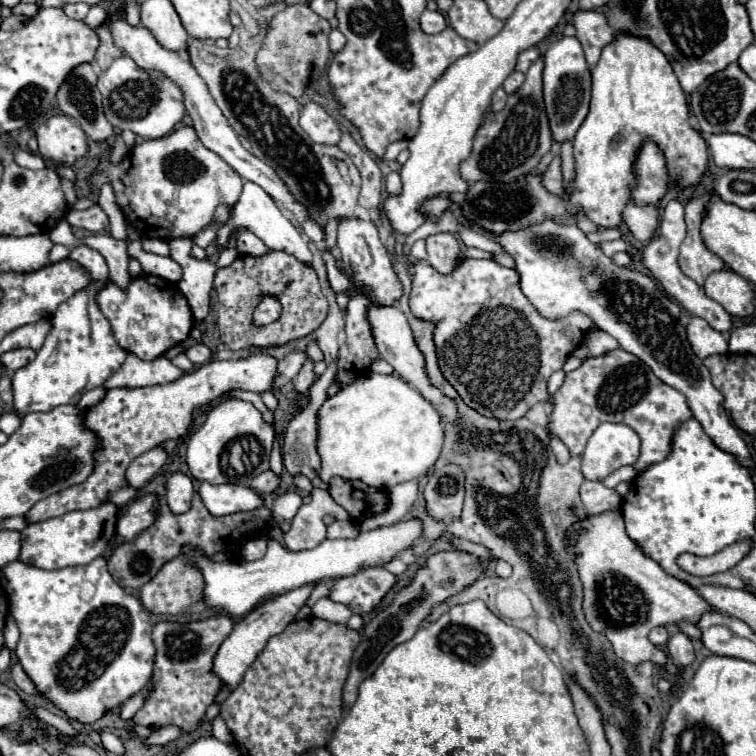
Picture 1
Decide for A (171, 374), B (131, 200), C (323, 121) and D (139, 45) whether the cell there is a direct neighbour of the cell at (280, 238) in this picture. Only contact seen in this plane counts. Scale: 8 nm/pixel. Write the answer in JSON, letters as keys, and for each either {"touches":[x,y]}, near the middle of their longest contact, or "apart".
{"A":"apart","B":{"touches":[240,194]},"C":"apart","D":{"touches":[267,193]}}

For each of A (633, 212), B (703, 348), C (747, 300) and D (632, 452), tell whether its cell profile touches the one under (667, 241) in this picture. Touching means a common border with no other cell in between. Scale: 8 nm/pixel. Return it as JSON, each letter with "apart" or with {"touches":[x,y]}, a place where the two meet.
{"A":{"touches":[657,229]},"B":{"touches":[709,324]},"C":{"touches":[716,302]},"D":"apart"}

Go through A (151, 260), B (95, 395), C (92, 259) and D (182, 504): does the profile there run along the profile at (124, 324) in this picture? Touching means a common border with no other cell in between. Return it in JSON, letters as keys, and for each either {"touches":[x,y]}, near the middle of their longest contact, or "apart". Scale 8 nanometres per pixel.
{"A":{"touches":[160,276]},"B":"apart","C":{"touches":[106,318]},"D":"apart"}

